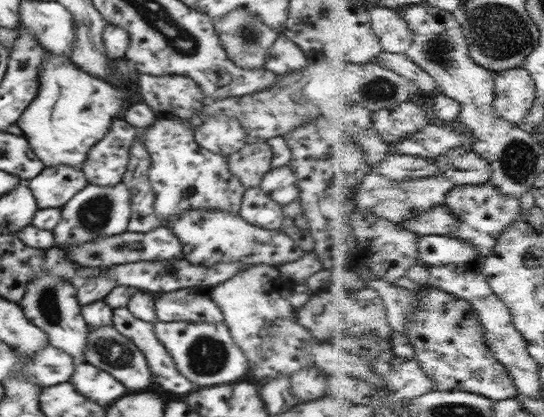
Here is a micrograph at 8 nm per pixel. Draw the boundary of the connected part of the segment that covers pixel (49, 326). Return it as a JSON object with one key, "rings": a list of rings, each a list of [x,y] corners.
{"rings":[[[40,274],[27,284],[25,295],[18,304],[28,322],[44,330],[50,346],[73,356],[74,360],[85,362],[84,351],[89,326],[84,322],[77,292],[77,287],[63,278]]]}

